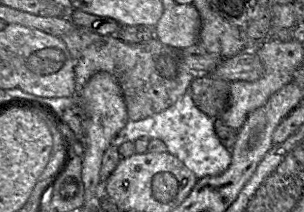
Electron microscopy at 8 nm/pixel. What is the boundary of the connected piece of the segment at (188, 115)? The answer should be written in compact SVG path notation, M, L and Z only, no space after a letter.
M187 93L170 108L139 121L128 121L112 141L112 145L119 147L125 142L135 142L138 138L159 139L167 146L167 152L177 157L190 169L198 179L206 176L217 176L225 172L230 166L232 155L217 138L214 131L214 120L201 112L194 104L192 97Z

